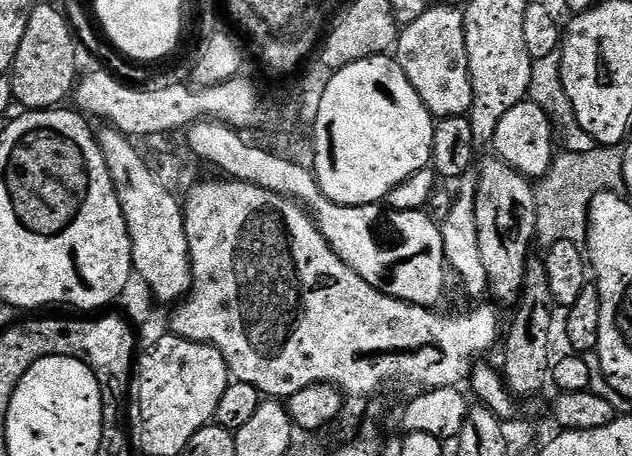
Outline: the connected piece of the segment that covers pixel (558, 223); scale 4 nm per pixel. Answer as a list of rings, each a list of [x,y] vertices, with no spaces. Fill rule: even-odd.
[[[561,152],[552,168],[539,178],[536,190],[535,240],[547,247],[559,241],[583,246],[588,240],[588,208],[594,195],[605,192],[604,173],[596,169],[593,154]]]

